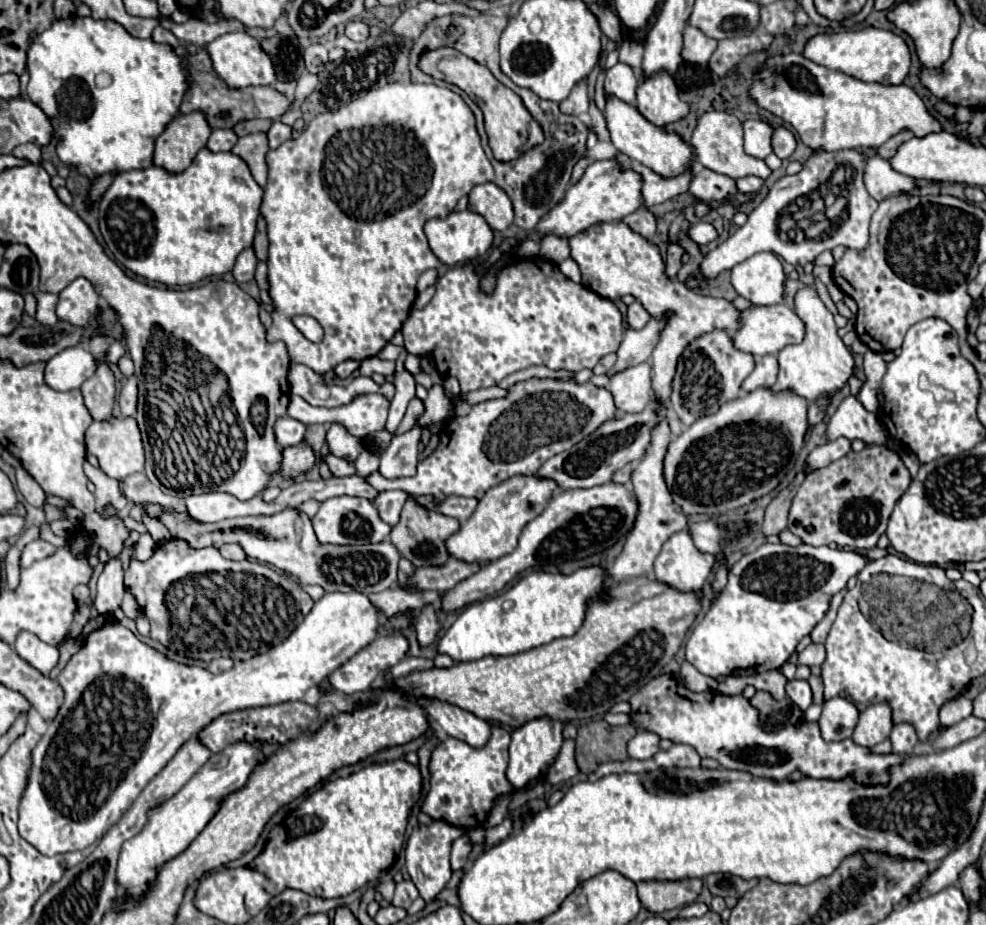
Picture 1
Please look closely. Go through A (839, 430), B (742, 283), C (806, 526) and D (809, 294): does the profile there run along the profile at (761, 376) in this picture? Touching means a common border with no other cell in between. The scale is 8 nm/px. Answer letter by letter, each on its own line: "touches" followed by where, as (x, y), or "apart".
A: apart
B: apart
C: apart
D: touches (778, 371)

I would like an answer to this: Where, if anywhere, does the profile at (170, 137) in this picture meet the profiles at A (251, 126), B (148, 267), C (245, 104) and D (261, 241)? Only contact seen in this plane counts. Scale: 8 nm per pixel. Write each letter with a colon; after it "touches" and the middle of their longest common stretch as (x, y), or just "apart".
A: apart
B: touches (184, 168)
C: touches (204, 116)
D: apart

